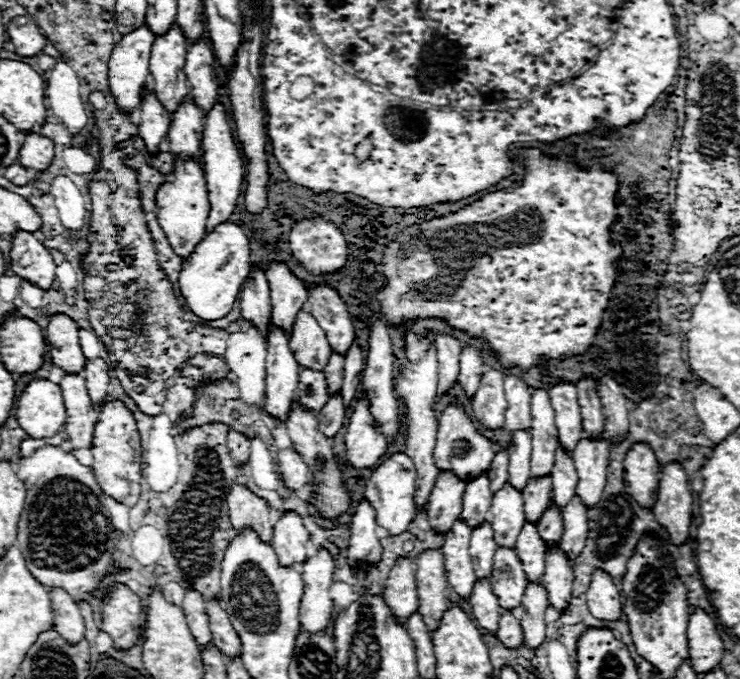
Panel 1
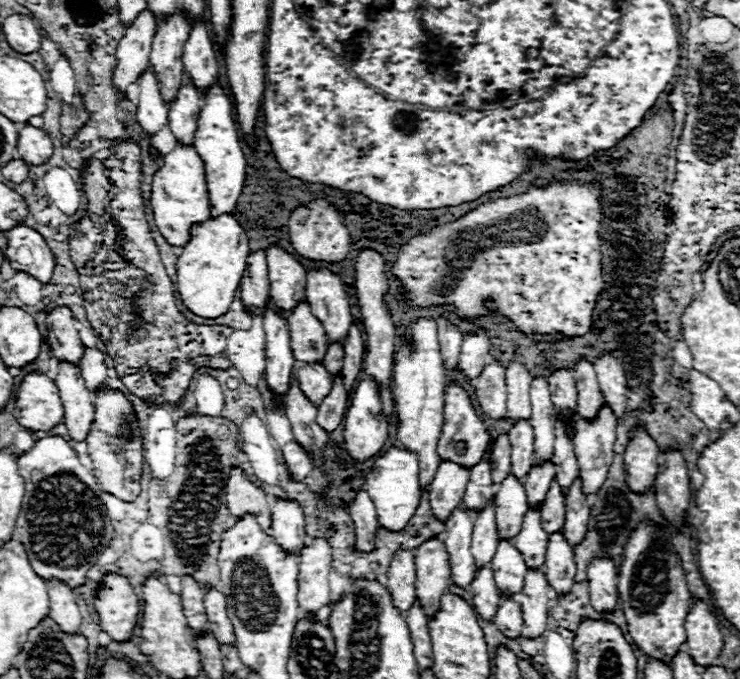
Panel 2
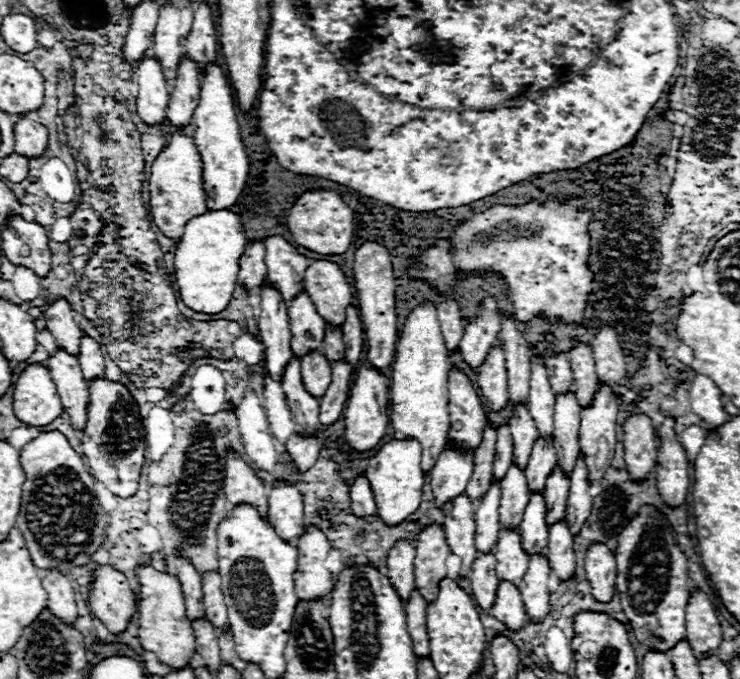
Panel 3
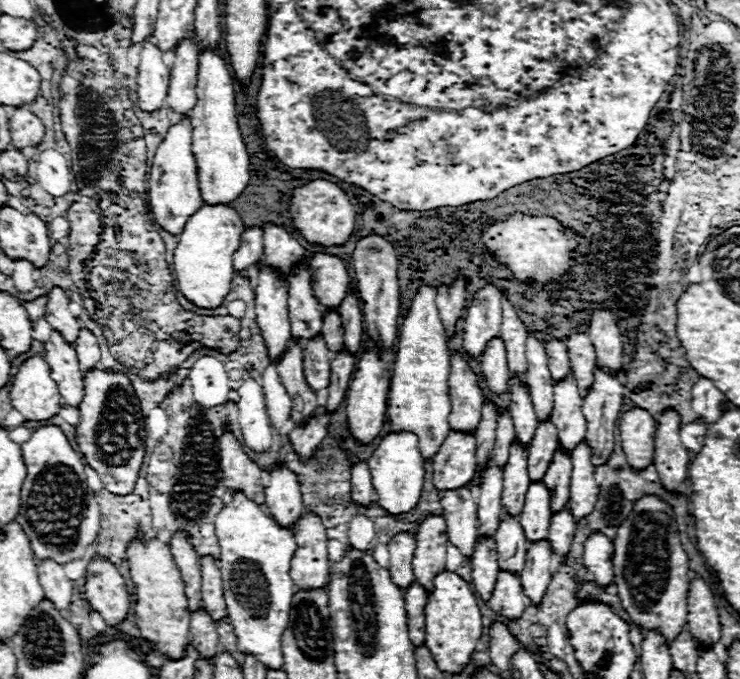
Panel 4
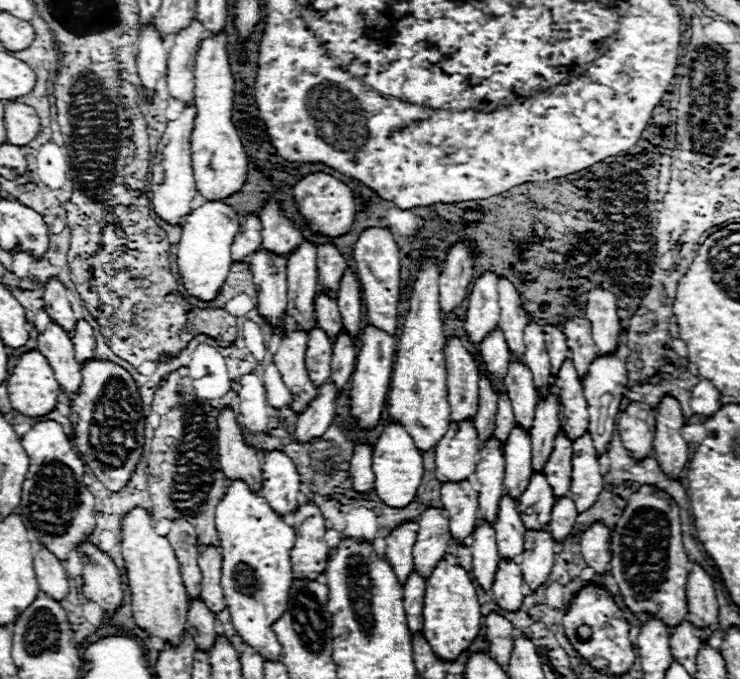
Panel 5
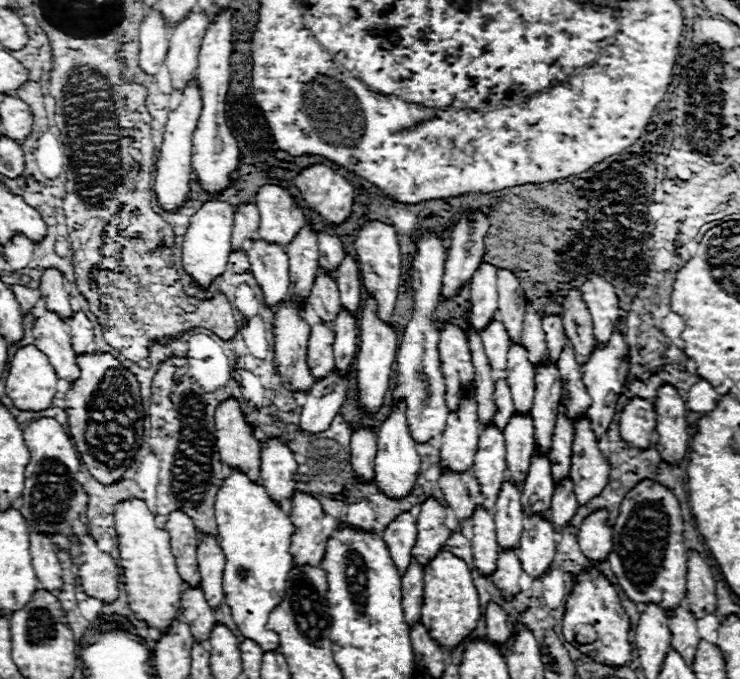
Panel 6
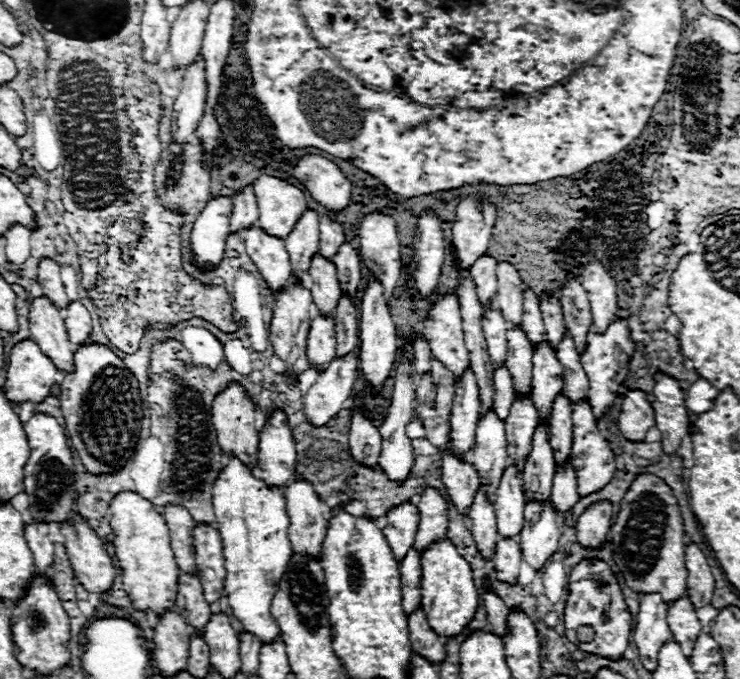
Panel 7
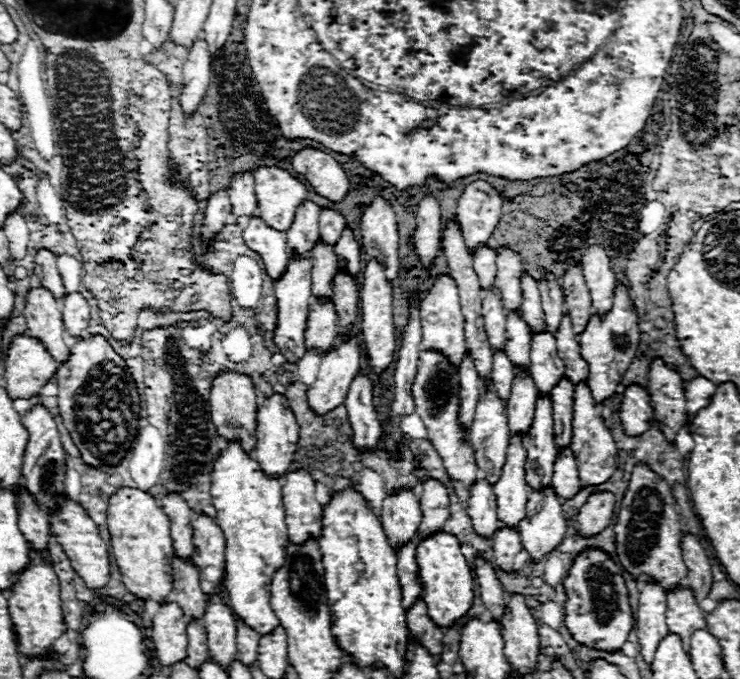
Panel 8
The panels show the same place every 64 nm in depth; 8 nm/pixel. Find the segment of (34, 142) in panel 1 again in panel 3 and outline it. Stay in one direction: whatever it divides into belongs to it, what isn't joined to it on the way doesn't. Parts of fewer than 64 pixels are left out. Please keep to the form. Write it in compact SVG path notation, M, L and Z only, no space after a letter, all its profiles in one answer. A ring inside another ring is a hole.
M20 116L14 120L14 132L16 132L14 150L18 154L24 154L26 158L40 158L46 154L48 130L42 124L28 120L28 116Z

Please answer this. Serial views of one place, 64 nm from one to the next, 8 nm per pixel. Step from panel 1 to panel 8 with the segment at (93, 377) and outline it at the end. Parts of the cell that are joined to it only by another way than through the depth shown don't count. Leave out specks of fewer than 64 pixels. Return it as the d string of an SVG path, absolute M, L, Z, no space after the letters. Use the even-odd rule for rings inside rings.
M66 294L62 300L62 318L64 326L70 332L72 338L82 338L84 330L90 324L90 308L88 302L82 298L82 294Z

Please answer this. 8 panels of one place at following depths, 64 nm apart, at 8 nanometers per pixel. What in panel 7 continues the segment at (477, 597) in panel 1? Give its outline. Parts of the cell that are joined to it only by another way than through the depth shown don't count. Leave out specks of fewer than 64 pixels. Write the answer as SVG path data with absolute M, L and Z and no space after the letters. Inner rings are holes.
M480 488L480 492L476 494L468 516L472 518L472 538L476 542L478 552L482 554L484 560L492 560L494 558L494 548L496 542L500 540L498 530L496 530L496 514L494 514L494 506L486 500L484 488Z

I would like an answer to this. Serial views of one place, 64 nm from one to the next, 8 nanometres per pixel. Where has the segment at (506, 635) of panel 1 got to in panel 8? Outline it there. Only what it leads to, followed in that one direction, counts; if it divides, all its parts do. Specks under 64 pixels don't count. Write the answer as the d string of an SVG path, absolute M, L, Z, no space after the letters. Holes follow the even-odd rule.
M500 528L492 540L492 550L494 550L494 560L496 560L496 566L502 568L506 574L514 572L514 556L522 550L522 544L520 544L520 536L516 530L506 530L506 528Z

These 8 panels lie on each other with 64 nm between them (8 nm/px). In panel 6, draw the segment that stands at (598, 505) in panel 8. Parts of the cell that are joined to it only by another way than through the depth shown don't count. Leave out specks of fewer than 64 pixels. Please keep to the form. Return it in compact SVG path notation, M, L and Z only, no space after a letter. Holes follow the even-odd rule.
M598 510L596 514L590 514L584 520L578 530L578 544L582 554L596 564L608 558L612 550L612 526L608 524L606 510Z

